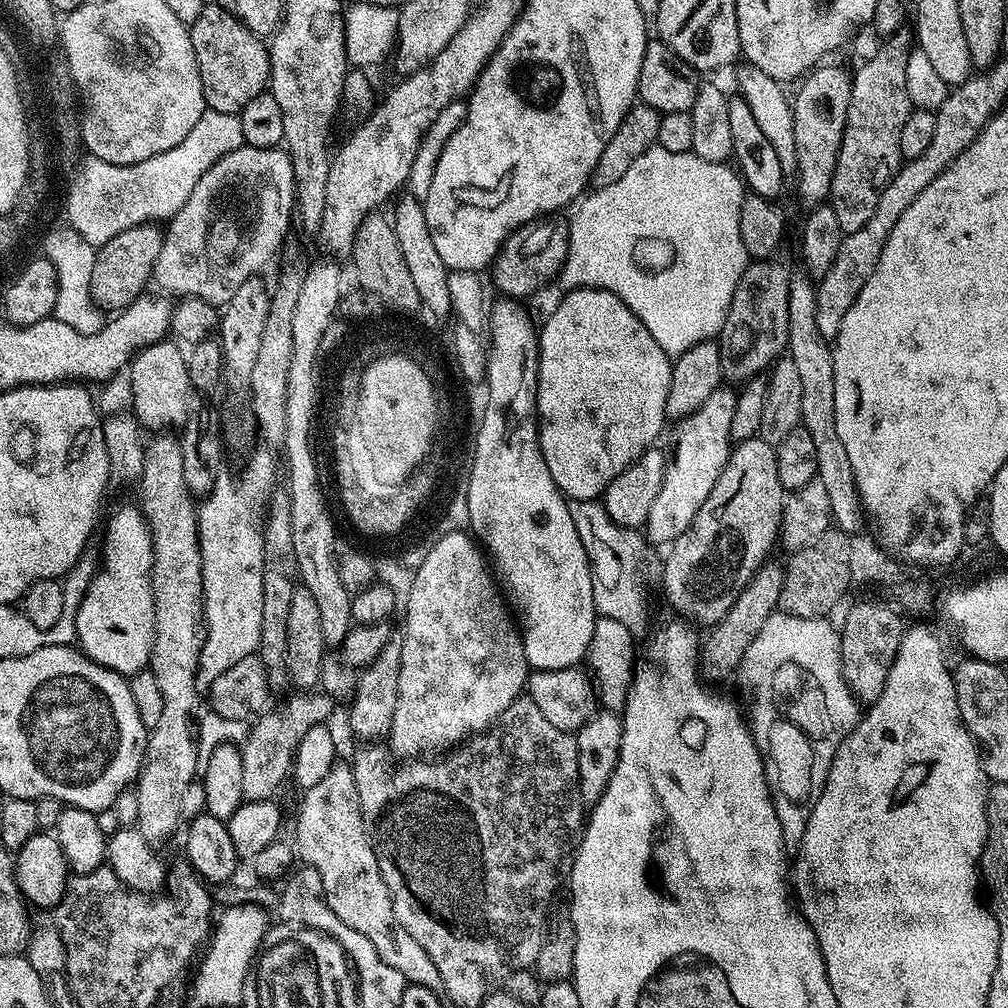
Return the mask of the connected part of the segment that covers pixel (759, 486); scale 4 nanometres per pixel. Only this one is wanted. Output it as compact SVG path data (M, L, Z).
M759 438L740 440L729 451L726 466L718 482L714 482L714 490L710 490L710 496L702 502L698 514L694 514L694 522L690 522L688 529L667 549L668 557L664 560L664 573L660 580L664 583L664 596L677 617L696 626L715 626L719 623L734 606L740 591L765 563L764 555L771 550L772 543L777 543L785 499L786 489L778 478L775 447Z

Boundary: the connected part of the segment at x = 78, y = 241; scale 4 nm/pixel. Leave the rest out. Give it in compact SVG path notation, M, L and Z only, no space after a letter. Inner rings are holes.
M57 227L55 231L49 231L42 240L43 255L56 267L56 307L55 319L66 322L66 326L72 326L82 334L92 334L99 330L106 322L105 313L99 304L92 299L90 290L90 274L96 248L82 234L78 234L72 227ZM104 315L104 316L103 316Z

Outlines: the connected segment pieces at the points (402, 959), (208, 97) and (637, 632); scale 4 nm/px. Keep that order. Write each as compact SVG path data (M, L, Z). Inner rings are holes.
M337 762L332 765L332 769L322 782L317 782L315 786L303 789L300 800L300 809L296 812L296 842L294 841L294 852L301 865L316 868L318 878L322 878L322 890L324 891L324 901L346 926L358 930L358 934L363 934L378 950L384 962L394 966L398 974L404 976L408 984L426 986L433 990L440 988L440 975L438 966L430 962L430 954L414 942L410 934L406 934L406 926L398 922L394 914L394 906L390 898L390 890L386 890L386 882L382 878L382 870L378 866L378 858L372 849L372 843L368 837L368 831L364 829L364 819L360 813L360 803L358 802L358 786L354 782L354 774L347 763Z
M215 2L205 3L198 18L190 25L194 58L198 62L198 70L204 87L204 103L214 112L239 113L242 106L254 98L259 92L268 88L268 50L265 41L254 35L234 14L227 12Z
M599 499L574 500L569 503L568 509L570 518L574 518L574 530L578 530L578 538L582 538L592 571L597 613L622 622L633 638L643 637L649 631L648 604L644 601L644 572L640 569L640 547L646 544L645 537L637 529L615 524Z

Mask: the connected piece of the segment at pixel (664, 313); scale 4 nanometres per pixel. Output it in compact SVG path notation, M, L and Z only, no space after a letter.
M658 146L647 148L630 166L630 170L626 170L626 174L622 174L622 178L618 178L618 182L605 188L589 191L579 201L579 204L581 203L580 209L573 216L570 216L568 253L566 254L566 262L560 269L558 284L561 284L561 289L564 290L609 288L614 294L618 294L618 298L622 298L622 302L626 302L626 306L639 318L642 326L646 326L646 330L650 330L650 338L654 338L654 342L658 342L658 346L662 346L662 350L669 358L686 354L686 350L690 350L690 346L703 340L713 339L719 333L720 328L724 325L726 314L730 310L734 290L742 278L744 269L750 263L748 252L742 246L742 230L740 229L740 211L745 195L746 185L739 171L727 163L706 162L706 158L698 158L692 151L670 154L670 150L662 150Z

